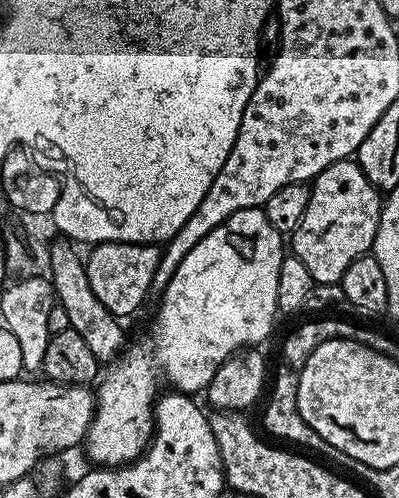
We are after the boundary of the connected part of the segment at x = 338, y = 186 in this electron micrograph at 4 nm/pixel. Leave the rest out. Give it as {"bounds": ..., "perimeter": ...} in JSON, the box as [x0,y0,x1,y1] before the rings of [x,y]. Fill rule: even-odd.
{"bounds":[290,158,382,286],"perimeter":[[[352,158],[326,166],[326,170],[311,181],[310,187],[312,193],[302,222],[298,222],[295,232],[291,233],[290,248],[295,256],[302,258],[317,285],[336,286],[354,258],[371,253],[380,221],[382,196]]]}

